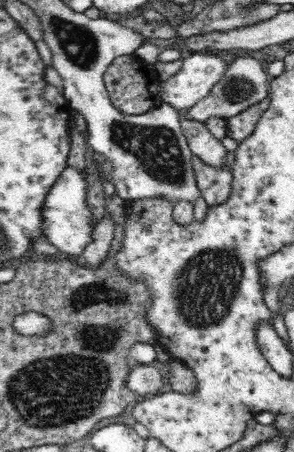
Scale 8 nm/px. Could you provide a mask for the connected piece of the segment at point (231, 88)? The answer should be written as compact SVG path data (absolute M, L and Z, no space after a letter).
M240 55L232 63L226 65L224 75L214 83L210 93L206 97L202 97L196 105L188 107L182 117L204 122L206 117L229 118L238 115L251 105L260 103L269 97L269 79L270 75L267 71L264 71L260 61L251 58L249 55Z

